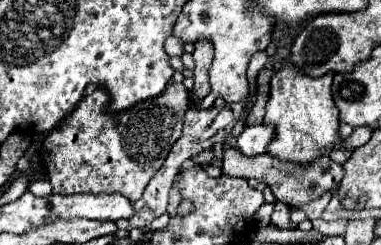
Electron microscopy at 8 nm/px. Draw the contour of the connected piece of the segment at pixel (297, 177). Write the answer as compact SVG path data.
M225 147L221 173L229 175L229 177L241 177L241 179L255 177L255 179L259 179L271 187L277 201L281 201L289 207L301 207L303 203L309 203L309 201L321 197L323 193L331 191L335 187L335 183L339 183L339 179L343 177L343 167L339 163L331 161L329 157L323 157L319 161L311 163L311 167L295 167L293 163L279 163L277 159L271 159L269 155L247 157L239 149Z

